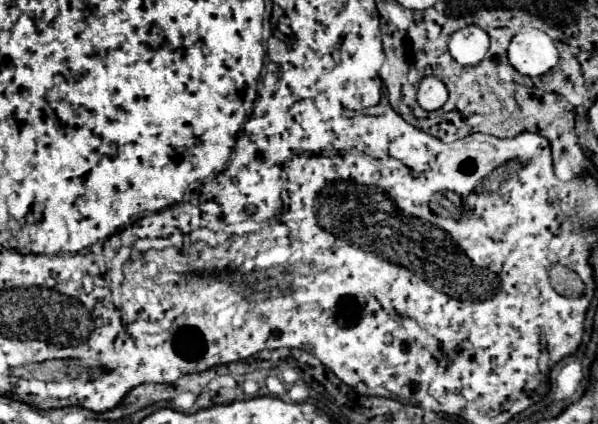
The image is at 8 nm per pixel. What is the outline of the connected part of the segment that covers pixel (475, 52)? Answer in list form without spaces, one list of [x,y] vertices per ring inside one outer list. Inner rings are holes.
[[[468,25],[450,35],[448,51],[460,65],[476,65],[488,51],[488,33],[478,25]]]

